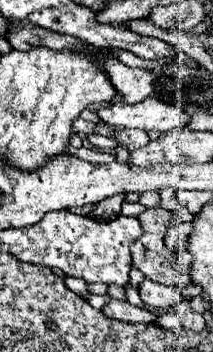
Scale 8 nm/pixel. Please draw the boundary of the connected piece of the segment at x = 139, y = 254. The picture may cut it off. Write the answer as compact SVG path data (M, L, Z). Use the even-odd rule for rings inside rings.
M146 209L144 213L138 215L138 221L140 221L142 229L144 229L144 235L138 241L134 241L134 245L132 245L132 265L136 269L140 269L148 279L158 281L162 285L174 285L178 289L178 293L182 293L182 289L186 285L190 285L192 281L190 281L188 267L182 273L176 269L176 253L170 251L166 247L166 243L164 243L164 237L168 233L172 217L174 217L172 211L166 211L166 209Z

